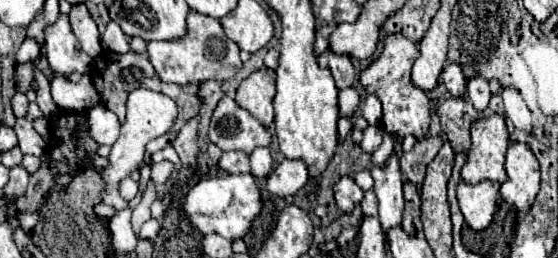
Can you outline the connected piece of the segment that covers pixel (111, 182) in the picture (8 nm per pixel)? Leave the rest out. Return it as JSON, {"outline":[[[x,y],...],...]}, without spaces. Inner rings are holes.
{"outline":[[[136,89],[136,91],[132,91],[132,95],[128,97],[128,103],[126,103],[126,109],[128,109],[126,123],[122,125],[118,141],[110,147],[108,165],[100,169],[100,175],[104,179],[102,203],[114,207],[116,211],[122,211],[126,207],[126,201],[120,197],[120,191],[118,191],[120,181],[126,179],[126,177],[130,177],[130,173],[140,167],[146,143],[150,139],[154,139],[154,137],[160,137],[160,135],[168,133],[168,129],[174,125],[176,115],[178,115],[176,103],[170,97],[166,97],[162,93],[156,93],[156,91],[148,91],[148,89]]]}

